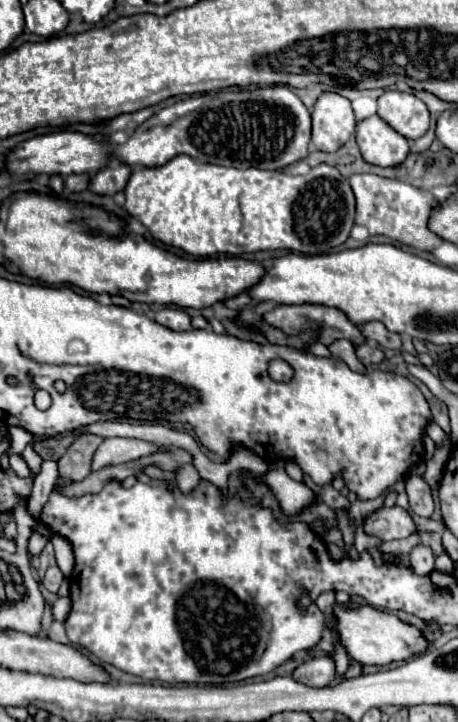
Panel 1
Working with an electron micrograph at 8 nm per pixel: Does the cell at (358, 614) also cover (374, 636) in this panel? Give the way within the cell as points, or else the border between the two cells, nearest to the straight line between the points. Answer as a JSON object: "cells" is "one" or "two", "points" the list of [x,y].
{"cells":"one","points":[[373,634]]}

